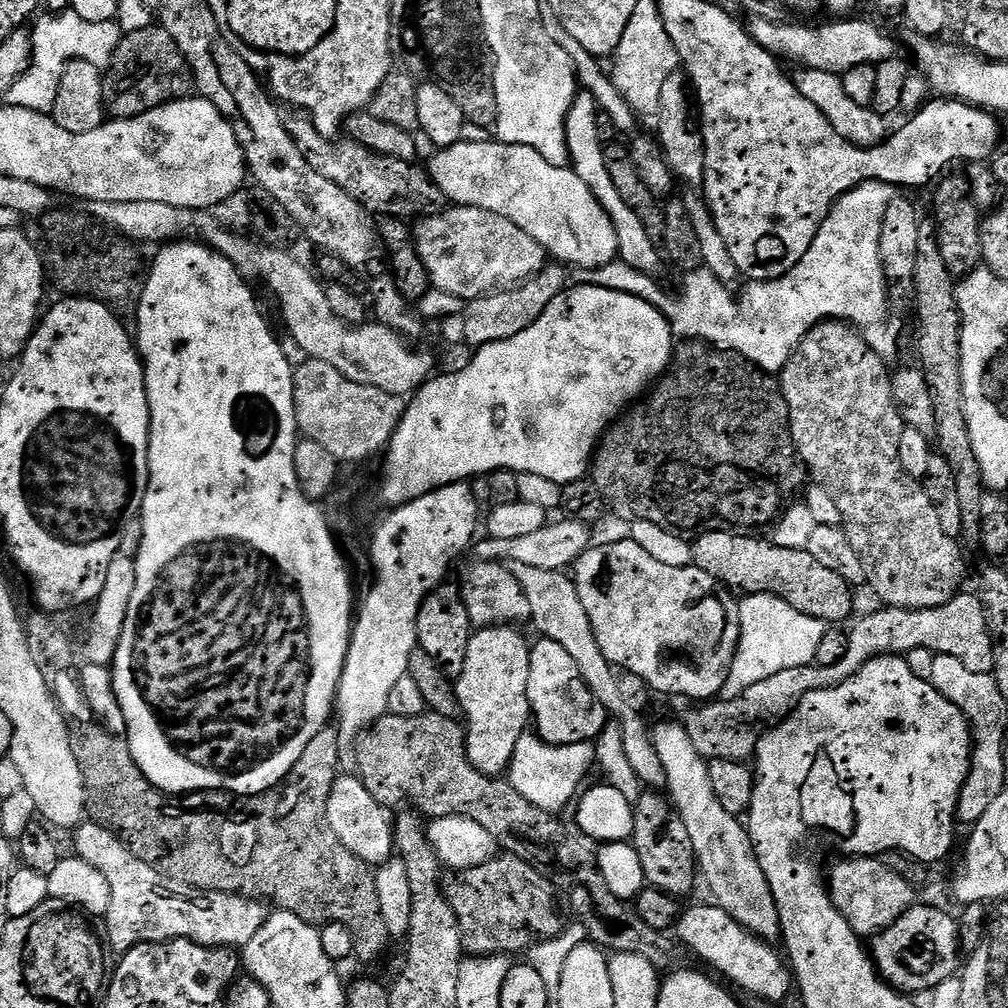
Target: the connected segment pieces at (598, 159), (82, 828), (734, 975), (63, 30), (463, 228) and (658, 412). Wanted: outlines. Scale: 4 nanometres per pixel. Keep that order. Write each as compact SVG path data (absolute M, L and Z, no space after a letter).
M580 90L576 93L576 100L570 106L568 117L566 118L566 142L568 143L568 158L573 172L590 186L594 198L610 214L614 222L614 234L618 234L618 248L620 255L618 259L626 266L630 266L639 272L645 272L647 276L659 277L660 260L662 261L662 252L658 247L657 241L646 234L646 226L638 219L638 214L626 206L622 194L618 194L618 189L614 187L614 182L610 179L610 170L606 170L606 158L604 157L605 145L601 144L598 138L598 122L596 121L596 99L586 90Z
M84 822L75 829L75 855L90 862L110 882L110 902L106 913L106 939L111 951L116 954L128 952L139 944L164 944L167 940L193 940L204 948L243 949L244 945L262 930L270 915L269 909L259 900L240 896L237 892L207 892L201 888L191 888L182 882L174 882L166 874L151 868L139 860L123 840L112 829L95 822Z
M707 903L681 911L674 929L675 939L685 945L693 957L705 960L709 969L717 968L729 985L737 984L742 991L748 992L749 997L761 996L763 1000L773 1002L786 999L788 991L793 991L794 977L785 957L779 951L776 953L769 941L760 939L730 918L726 910L715 903Z
M71 10L42 16L35 21L36 28L31 29L32 63L20 75L18 82L10 86L6 100L13 108L51 113L52 104L58 98L58 86L62 82L64 67L72 60L85 60L102 70L107 69L112 62L112 55L120 45L122 28L119 28L116 20L86 22L86 18L78 18L78 14Z
M448 206L443 212L417 219L414 239L418 254L428 271L431 287L456 295L465 302L503 288L515 288L517 284L537 276L546 267L544 247L534 242L526 230L518 230L510 218L502 218L498 214L490 214L490 210L478 210L474 206Z
M685 339L675 345L668 368L652 385L647 395L635 401L604 433L590 465L590 479L596 483L598 490L602 490L607 511L613 512L618 519L625 522L645 520L681 534L689 534L688 532L695 533L708 526L703 524L708 524L711 520L717 520L720 523L717 525L727 526L732 530L760 530L756 528L762 527L763 524L771 525L784 509L805 491L806 469L792 437L790 410L786 406L786 398L780 389L779 379L771 372L762 371L757 364L747 360L741 352L733 352L731 348L709 346L703 340Z

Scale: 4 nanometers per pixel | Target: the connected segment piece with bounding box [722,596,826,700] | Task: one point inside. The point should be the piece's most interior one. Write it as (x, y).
(773, 636)

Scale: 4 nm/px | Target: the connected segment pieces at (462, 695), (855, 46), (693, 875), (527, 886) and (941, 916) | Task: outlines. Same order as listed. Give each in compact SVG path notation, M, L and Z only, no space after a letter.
M494 624L491 628L476 628L468 643L466 666L462 674L455 677L454 683L463 719L466 723L466 751L468 760L482 774L503 777L509 771L519 739L530 728L532 707L528 701L530 682L530 640L520 633L521 629L506 624Z
M752 16L746 27L758 46L781 61L793 60L796 66L810 70L843 74L846 70L854 70L854 66L881 64L883 60L891 60L897 55L895 42L878 25L871 24L868 20L852 19L840 18L835 21L837 24L820 24L817 28L811 28L808 24L786 24Z
M660 790L641 791L640 797L635 797L632 809L634 810L634 830L630 841L632 849L638 854L638 862L642 862L644 879L649 885L666 894L677 898L685 898L696 888L698 884L698 865L694 854L694 842L690 842L690 833L686 830L686 822L676 813L676 807L671 799Z
M497 854L491 860L482 862L473 868L463 869L452 881L447 881L446 895L456 911L460 923L460 933L464 943L465 953L472 956L498 956L513 954L512 952L527 953L533 944L541 940L552 940L566 927L566 919L560 913L562 897L534 866L530 866L522 858L511 854Z
M917 902L886 930L871 937L870 955L876 971L897 992L913 994L935 989L942 982L953 979L962 964L960 926L955 915Z

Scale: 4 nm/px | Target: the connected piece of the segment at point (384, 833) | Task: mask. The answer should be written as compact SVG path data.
M359 775L337 776L330 790L326 814L330 822L330 830L338 834L338 842L342 842L342 846L346 846L346 850L350 850L350 854L358 857L363 864L379 866L393 859L396 847L393 813L383 808L374 798L374 794L366 790L364 781Z

